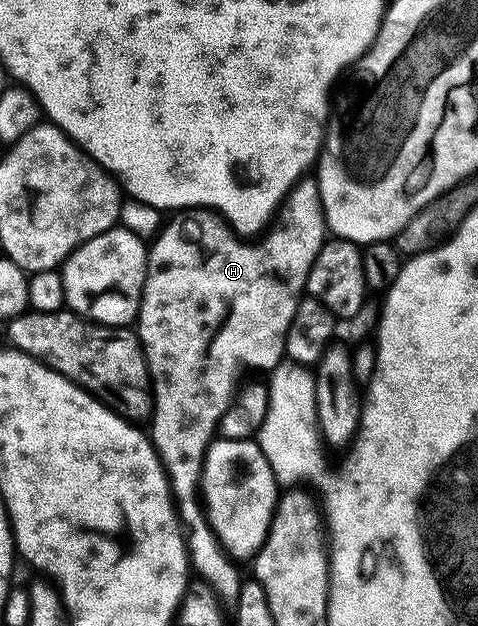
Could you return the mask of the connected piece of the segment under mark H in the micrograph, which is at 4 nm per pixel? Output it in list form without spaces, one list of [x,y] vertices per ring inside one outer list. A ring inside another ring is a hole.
[[[313,175],[302,177],[290,189],[275,214],[271,228],[260,239],[242,239],[233,225],[212,209],[198,207],[188,215],[178,217],[181,217],[178,221],[170,225],[168,222],[148,246],[149,262],[145,268],[145,286],[135,332],[141,339],[141,350],[145,352],[149,384],[153,391],[151,440],[165,469],[165,478],[169,480],[169,491],[185,535],[192,572],[211,586],[222,606],[233,607],[239,599],[243,577],[237,574],[234,558],[221,548],[221,542],[213,534],[208,516],[203,512],[202,502],[198,500],[201,468],[209,442],[218,432],[220,419],[235,400],[235,390],[239,385],[237,371],[241,365],[271,371],[285,357],[287,331],[291,327],[295,307],[306,292],[311,267],[327,240],[327,226],[317,178]]]

